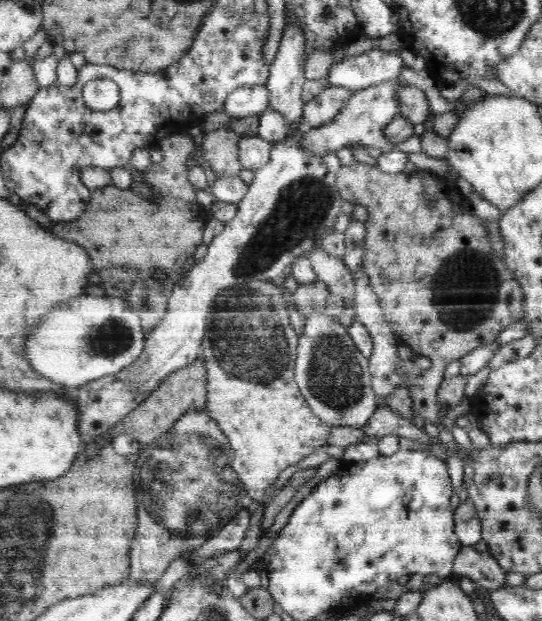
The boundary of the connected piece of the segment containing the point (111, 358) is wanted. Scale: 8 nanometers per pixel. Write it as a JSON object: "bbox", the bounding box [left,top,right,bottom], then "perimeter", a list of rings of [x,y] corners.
{"bbox":[27,296,146,390],"perimeter":[[[81,296],[45,314],[27,340],[27,358],[45,378],[77,390],[87,380],[114,375],[131,366],[145,348],[146,335],[138,312],[125,300]]]}

